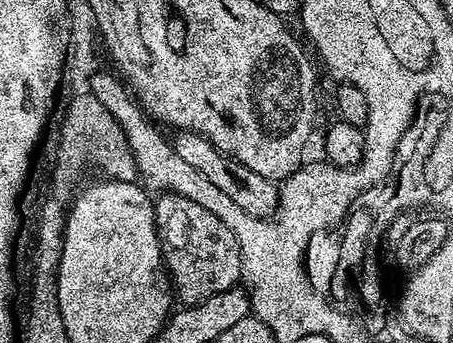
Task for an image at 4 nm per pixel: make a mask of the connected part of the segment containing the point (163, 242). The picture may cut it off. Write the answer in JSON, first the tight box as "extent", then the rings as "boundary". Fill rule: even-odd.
{"extent":[153,193,243,305],"boundary":[[[163,193],[158,198],[153,203],[155,228],[159,234],[163,265],[178,302],[183,305],[200,303],[209,297],[214,297],[217,293],[225,293],[225,289],[236,286],[243,274],[243,262],[241,261],[241,249],[237,245],[237,237],[233,229],[229,229],[229,225],[225,225],[221,217],[213,217],[209,209],[201,209],[197,201],[189,201],[189,197]]]}

